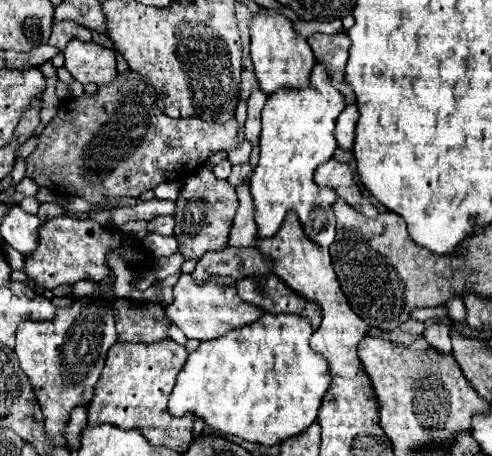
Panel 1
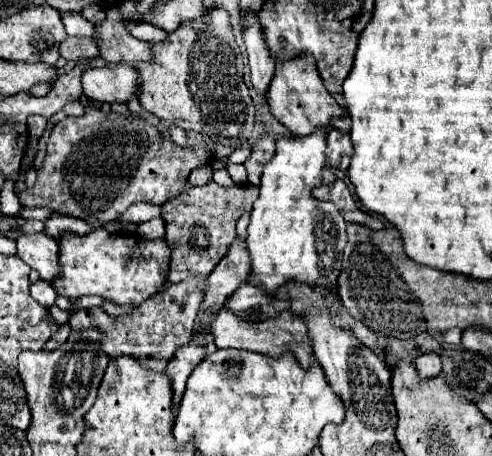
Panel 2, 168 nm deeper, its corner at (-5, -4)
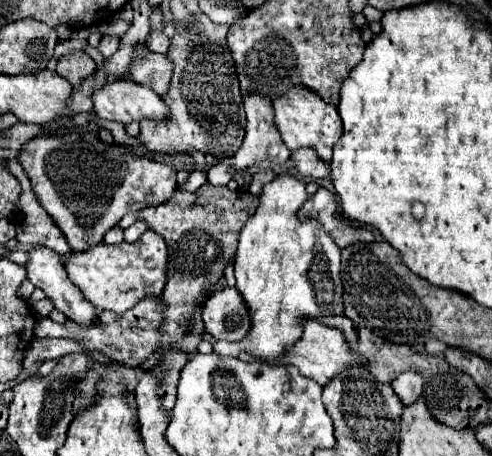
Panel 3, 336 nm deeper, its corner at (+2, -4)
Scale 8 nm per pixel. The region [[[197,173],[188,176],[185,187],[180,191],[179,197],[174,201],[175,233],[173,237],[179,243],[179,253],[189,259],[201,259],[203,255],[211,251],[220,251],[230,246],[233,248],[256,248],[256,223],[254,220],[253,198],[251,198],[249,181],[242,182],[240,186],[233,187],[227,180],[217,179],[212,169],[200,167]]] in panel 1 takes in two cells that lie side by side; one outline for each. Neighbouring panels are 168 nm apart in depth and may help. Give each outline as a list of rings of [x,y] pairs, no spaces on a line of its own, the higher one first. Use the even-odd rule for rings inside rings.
[[[200,167],[197,173],[188,176],[185,187],[174,201],[175,233],[173,237],[179,243],[179,253],[189,259],[201,259],[211,251],[220,251],[228,246],[230,229],[238,208],[236,187],[227,180],[217,179],[212,169]]]
[[[249,181],[236,188],[238,208],[230,229],[228,246],[233,248],[256,248],[256,223],[254,220],[253,198]]]

